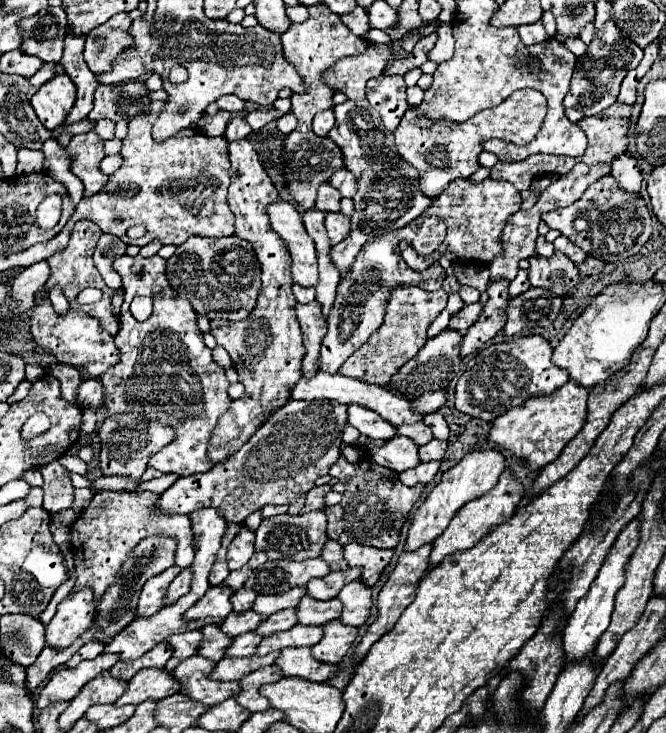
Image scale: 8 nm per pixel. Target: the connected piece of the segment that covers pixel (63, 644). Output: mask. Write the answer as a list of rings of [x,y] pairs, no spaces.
[[[81,590],[77,594],[69,594],[59,606],[53,620],[45,626],[47,644],[55,650],[63,650],[71,646],[77,638],[81,638],[95,618],[93,594],[89,590]]]

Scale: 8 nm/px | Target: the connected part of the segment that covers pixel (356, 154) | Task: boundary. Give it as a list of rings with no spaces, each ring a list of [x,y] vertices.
[[[347,100],[335,106],[335,126],[327,134],[337,146],[343,150],[345,168],[355,174],[359,190],[353,198],[355,214],[351,216],[351,232],[349,236],[331,246],[329,258],[339,270],[341,276],[349,274],[349,266],[353,266],[359,250],[379,234],[399,230],[407,226],[411,220],[421,216],[421,212],[431,204],[431,198],[421,194],[417,186],[417,170],[407,162],[397,158],[393,150],[395,138],[389,130],[385,130],[379,114],[371,108],[367,100]]]

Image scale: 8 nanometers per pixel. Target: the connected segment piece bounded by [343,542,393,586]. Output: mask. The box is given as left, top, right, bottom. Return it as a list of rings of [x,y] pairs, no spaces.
[[[351,542],[351,544],[343,546],[343,556],[349,566],[359,566],[363,570],[359,580],[365,586],[375,586],[383,568],[391,562],[393,550],[381,550],[381,548]]]

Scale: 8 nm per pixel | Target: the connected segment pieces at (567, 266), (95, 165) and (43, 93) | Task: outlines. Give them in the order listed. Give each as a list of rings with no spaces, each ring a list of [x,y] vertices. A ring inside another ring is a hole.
[[[555,252],[551,258],[533,256],[529,266],[529,282],[535,288],[551,290],[557,296],[571,296],[579,282],[577,266],[561,252]]]
[[[95,132],[77,134],[67,144],[65,152],[69,154],[69,160],[71,160],[71,172],[85,186],[83,196],[91,198],[107,182],[107,176],[99,170],[99,162],[105,156],[105,152],[103,152],[103,140]]]
[[[67,74],[55,76],[45,82],[31,98],[31,106],[35,108],[37,118],[47,130],[53,130],[65,122],[69,110],[75,104],[75,84]]]

